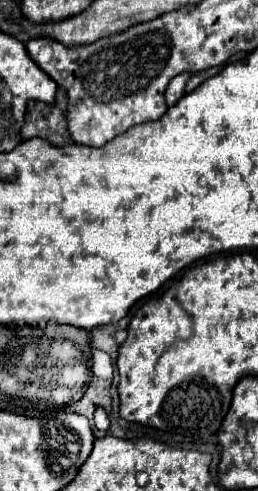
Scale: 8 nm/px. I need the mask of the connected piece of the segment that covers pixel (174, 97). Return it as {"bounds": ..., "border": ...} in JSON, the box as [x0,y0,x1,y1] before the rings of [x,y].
{"bounds":[165,74,191,106],"border":[[[179,74],[179,76],[173,78],[173,82],[167,86],[165,98],[167,98],[167,104],[169,104],[169,106],[173,106],[173,104],[185,94],[185,84],[187,84],[189,78],[191,78],[191,74]]]}

